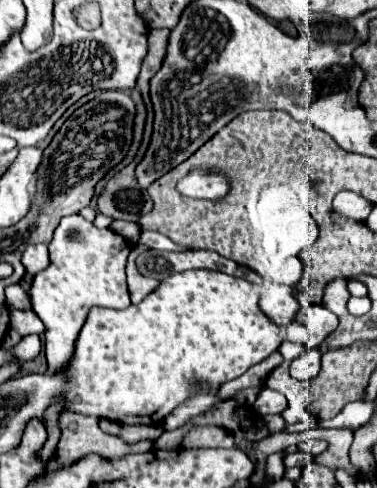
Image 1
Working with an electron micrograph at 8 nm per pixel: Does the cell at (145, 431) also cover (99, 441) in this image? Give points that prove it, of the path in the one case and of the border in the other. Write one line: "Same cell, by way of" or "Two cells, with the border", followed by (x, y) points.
Two cells, with the border (100, 419), (99, 426), (102, 428), (102, 431), (121, 437), (121, 440), (127, 441), (129, 444), (136, 444), (141, 440), (155, 440)

